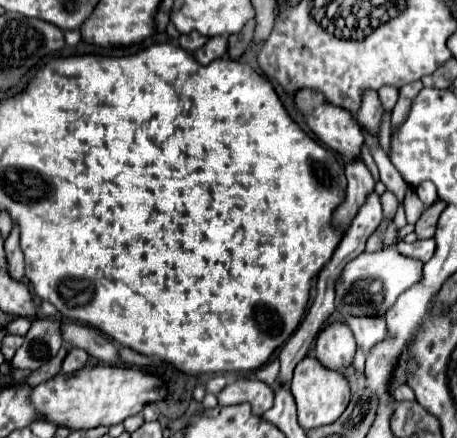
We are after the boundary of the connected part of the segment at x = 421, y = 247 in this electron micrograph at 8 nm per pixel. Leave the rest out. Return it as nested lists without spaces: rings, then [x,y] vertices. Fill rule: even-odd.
[[[429,238],[429,240],[417,240],[413,244],[407,244],[407,242],[401,242],[397,244],[397,250],[403,254],[403,256],[409,256],[409,258],[417,258],[421,262],[427,262],[433,252],[435,252],[435,238]]]

